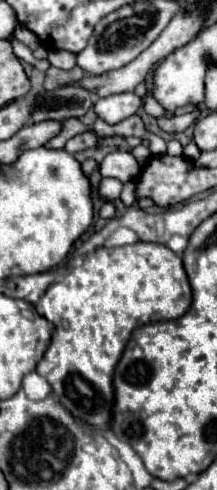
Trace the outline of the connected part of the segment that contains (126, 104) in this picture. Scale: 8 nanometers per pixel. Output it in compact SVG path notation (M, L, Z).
M133 91L131 93L119 93L119 95L97 99L95 113L103 121L113 125L113 123L119 123L119 121L135 115L141 105L143 105L143 99L139 95L135 95Z

